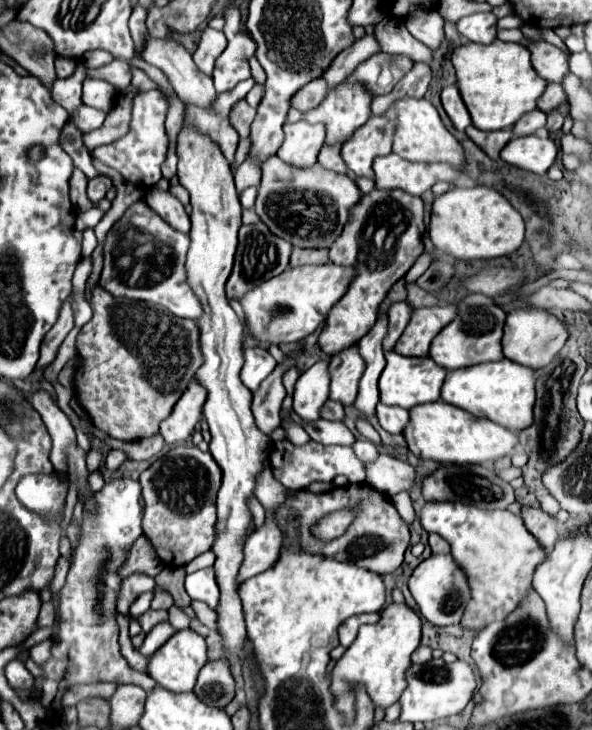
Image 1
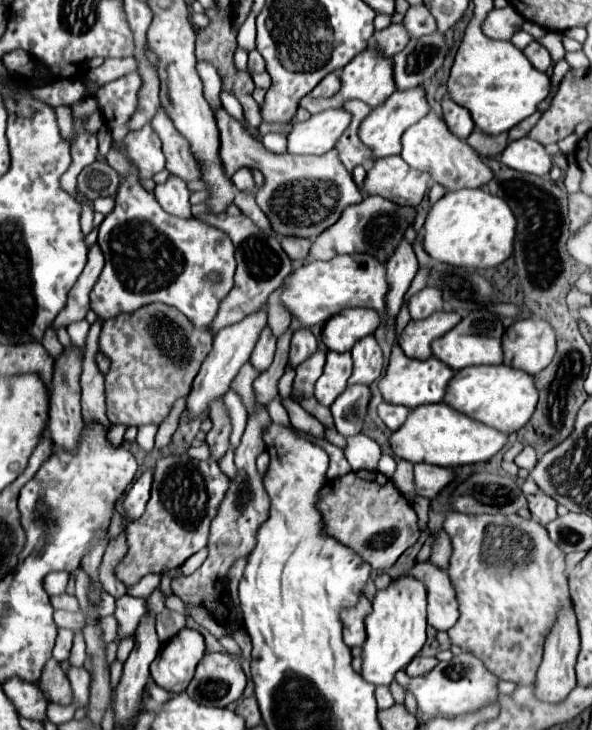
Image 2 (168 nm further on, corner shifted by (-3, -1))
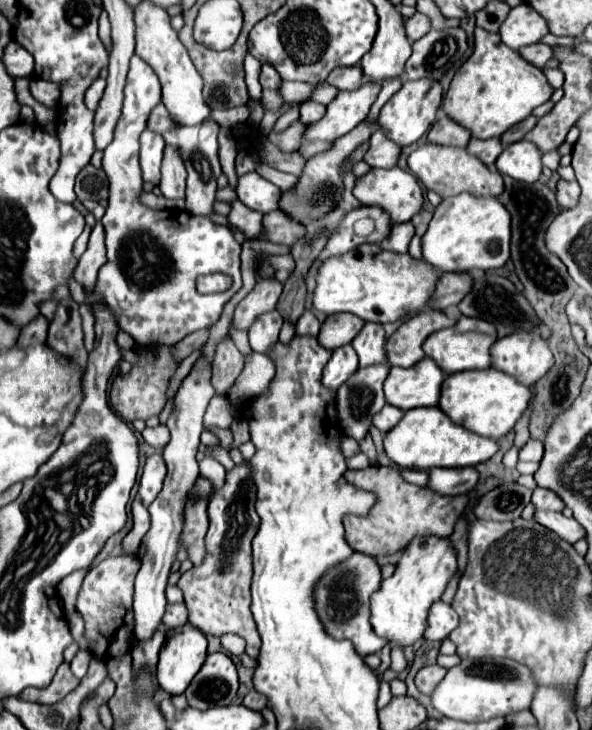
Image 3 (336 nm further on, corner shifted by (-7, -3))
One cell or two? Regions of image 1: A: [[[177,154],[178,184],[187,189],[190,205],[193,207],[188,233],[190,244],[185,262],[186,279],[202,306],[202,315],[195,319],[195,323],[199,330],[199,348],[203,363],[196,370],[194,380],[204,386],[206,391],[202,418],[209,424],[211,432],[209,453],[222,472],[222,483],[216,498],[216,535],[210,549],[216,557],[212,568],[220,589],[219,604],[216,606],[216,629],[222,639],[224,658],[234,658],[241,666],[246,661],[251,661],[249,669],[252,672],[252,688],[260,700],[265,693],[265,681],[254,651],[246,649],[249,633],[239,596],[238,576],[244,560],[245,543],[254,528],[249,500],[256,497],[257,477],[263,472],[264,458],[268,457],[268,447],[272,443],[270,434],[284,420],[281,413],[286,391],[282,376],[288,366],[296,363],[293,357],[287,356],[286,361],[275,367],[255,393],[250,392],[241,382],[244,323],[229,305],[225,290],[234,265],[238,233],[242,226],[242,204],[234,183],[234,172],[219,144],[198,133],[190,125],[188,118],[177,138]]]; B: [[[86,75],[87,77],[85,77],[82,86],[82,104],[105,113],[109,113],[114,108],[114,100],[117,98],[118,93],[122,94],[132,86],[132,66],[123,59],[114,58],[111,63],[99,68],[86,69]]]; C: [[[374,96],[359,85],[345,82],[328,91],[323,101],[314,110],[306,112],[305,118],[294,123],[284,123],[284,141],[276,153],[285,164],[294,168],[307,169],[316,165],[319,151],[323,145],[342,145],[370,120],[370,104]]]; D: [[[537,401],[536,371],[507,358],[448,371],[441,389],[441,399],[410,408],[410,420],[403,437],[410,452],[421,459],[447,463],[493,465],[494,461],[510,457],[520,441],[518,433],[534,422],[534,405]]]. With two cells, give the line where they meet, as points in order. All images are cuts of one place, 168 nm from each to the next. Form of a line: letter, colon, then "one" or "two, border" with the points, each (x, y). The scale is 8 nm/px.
A: two, border (253, 393), (250, 412), (255, 426), (260, 431), (269, 435)
B: two, border (87, 76), (105, 79), (114, 87), (117, 93)
C: two, border (305, 117), (310, 122), (320, 122), (324, 126), (324, 144)
D: two, border (439, 399), (460, 406), (479, 417), (491, 419), (517, 433)

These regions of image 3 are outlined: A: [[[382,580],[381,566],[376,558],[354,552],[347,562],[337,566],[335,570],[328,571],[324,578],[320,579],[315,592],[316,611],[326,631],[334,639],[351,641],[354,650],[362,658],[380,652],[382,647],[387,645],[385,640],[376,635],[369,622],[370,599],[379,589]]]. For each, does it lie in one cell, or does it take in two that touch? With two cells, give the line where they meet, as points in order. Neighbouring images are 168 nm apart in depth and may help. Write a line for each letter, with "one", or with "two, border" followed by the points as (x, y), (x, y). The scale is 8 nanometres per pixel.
A: one

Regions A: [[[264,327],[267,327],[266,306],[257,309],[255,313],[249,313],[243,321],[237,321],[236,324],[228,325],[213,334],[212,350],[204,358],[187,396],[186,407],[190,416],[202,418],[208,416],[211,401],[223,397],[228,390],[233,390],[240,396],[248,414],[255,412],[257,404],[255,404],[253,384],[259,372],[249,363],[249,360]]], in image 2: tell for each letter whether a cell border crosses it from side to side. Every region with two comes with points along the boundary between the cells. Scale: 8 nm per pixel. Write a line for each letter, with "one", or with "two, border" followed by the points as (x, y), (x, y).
A: two, border (248, 362), (232, 379), (230, 389)

